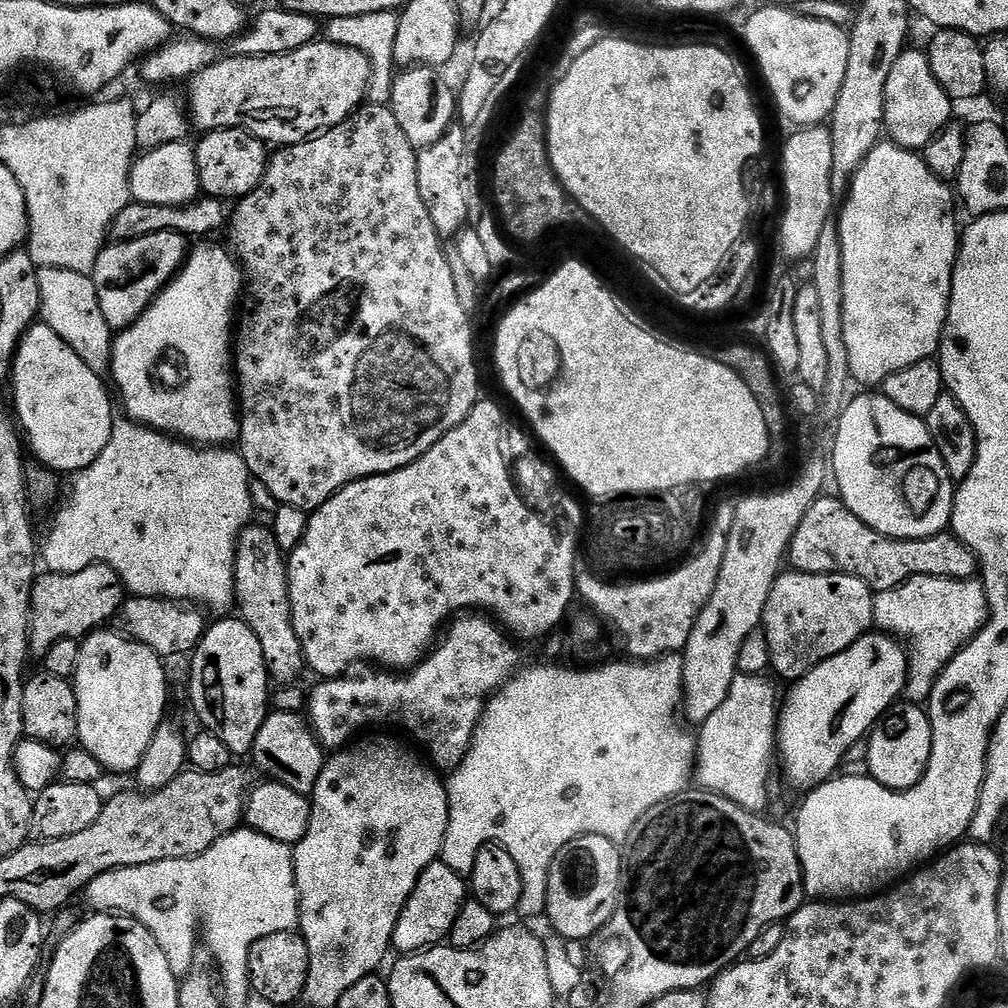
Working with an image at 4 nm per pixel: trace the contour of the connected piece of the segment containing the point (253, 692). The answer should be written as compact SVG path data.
M220 618L217 624L207 625L204 637L191 653L192 660L192 708L203 727L216 733L233 754L251 753L254 738L262 730L270 711L268 684L270 677L266 658L258 634L239 618Z

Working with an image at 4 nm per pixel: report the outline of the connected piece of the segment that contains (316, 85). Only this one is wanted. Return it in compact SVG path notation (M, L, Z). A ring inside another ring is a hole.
M327 38L317 39L315 44L302 46L302 50L287 52L281 56L230 56L225 55L215 64L206 66L197 76L191 77L192 93L187 107L190 120L200 127L201 133L216 132L220 128L241 128L257 136L268 146L291 146L338 126L365 103L368 85L372 82L372 63L362 50L332 44Z

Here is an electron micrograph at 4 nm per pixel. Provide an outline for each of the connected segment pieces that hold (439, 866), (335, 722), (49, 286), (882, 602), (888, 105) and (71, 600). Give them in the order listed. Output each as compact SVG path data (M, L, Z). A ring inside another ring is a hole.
M442 862L426 866L398 918L398 926L394 926L392 948L400 954L411 954L447 941L454 926L454 918L458 918L465 899L465 877L459 876Z
M484 614L461 615L447 625L446 631L428 655L415 668L403 674L392 670L357 671L355 674L345 674L320 682L308 700L307 719L325 750L345 749L357 739L356 732L363 728L389 724L392 728L409 732L428 751L427 759L437 769L454 769L463 762L470 750L488 697L497 692L517 671L515 646L517 647L513 637L495 619Z
M40 268L38 271L38 290L40 291L40 315L43 323L48 324L50 330L54 330L54 334L58 334L58 338L62 338L62 342L66 342L66 346L70 346L70 350L74 350L74 354L78 354L78 358L82 358L82 362L86 362L86 366L90 366L90 370L94 370L101 374L107 373L112 362L114 330L106 322L106 318L102 314L102 306L98 306L98 290L94 290L94 282L92 281L91 275L86 272L62 270L61 268Z
M916 576L894 590L875 593L872 602L873 625L906 645L908 684L903 695L912 702L927 701L944 667L980 632L987 618L985 588L974 578L947 580Z
M904 51L898 62L894 62L890 78L886 78L884 131L887 139L899 148L922 150L953 119L952 108L953 100L938 86L938 78L934 78L934 70L930 70L927 51Z
M91 564L86 570L66 574L48 572L37 575L32 587L32 605L28 619L28 643L33 657L43 658L46 650L59 640L79 640L105 627L126 599L126 589L118 574L105 564Z

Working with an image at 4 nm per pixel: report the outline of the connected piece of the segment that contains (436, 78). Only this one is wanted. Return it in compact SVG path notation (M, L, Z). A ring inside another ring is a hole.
M408 66L392 82L392 113L394 118L398 118L398 126L402 126L406 138L410 138L417 150L429 148L431 144L438 142L438 138L442 138L442 134L453 127L458 116L457 93L438 73L436 68Z

